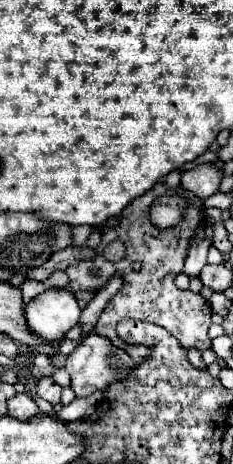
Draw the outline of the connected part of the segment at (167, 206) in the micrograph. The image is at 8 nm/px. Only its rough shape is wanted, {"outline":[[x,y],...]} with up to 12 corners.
{"outline":[[161,196],[151,206],[151,222],[167,230],[183,220],[187,200]]}

